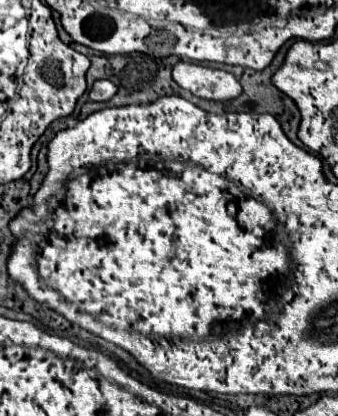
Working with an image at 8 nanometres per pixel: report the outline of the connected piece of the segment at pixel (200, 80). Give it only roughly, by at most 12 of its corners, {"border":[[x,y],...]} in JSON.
{"border":[[177,62],[173,80],[193,96],[229,102],[243,90],[231,72]]}

